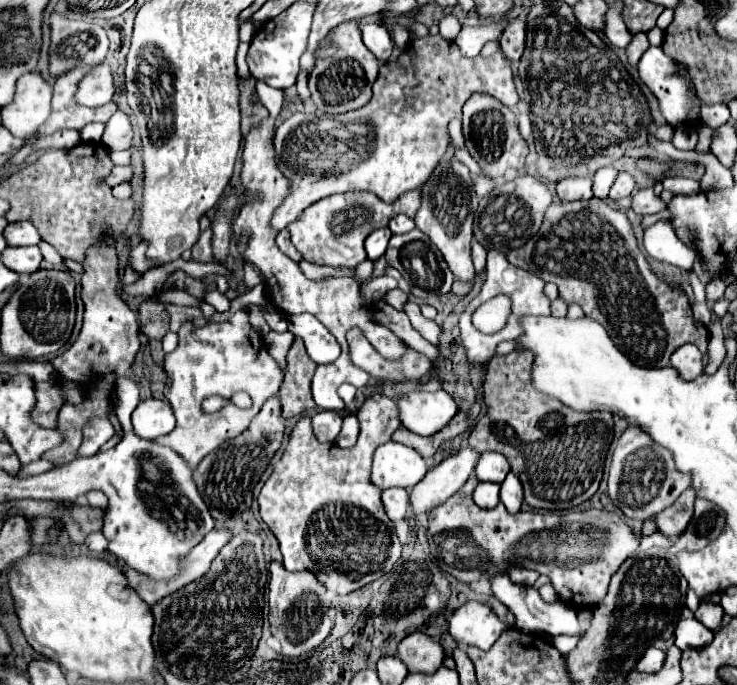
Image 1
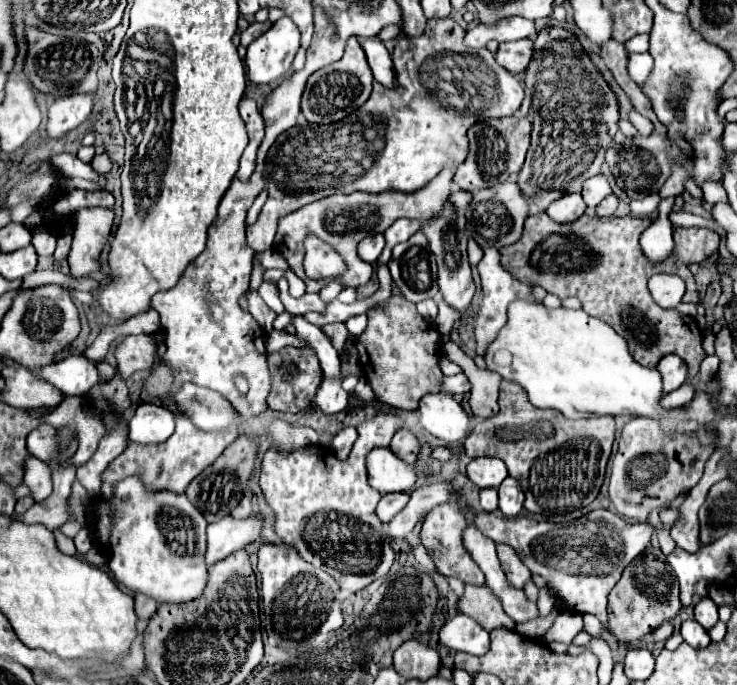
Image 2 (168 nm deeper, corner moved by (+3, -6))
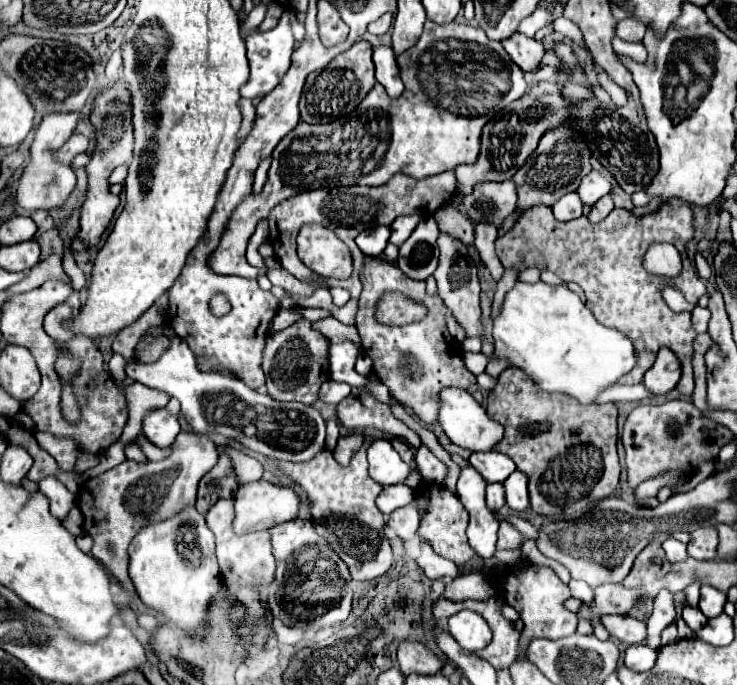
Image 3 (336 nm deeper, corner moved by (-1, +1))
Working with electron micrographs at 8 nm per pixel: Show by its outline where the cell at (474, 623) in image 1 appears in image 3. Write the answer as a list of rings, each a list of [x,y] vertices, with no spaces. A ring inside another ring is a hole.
[[[462,610],[454,616],[450,616],[448,632],[468,652],[478,652],[478,650],[486,648],[492,640],[492,632],[490,632],[486,620],[482,620],[482,616],[474,614],[470,610]]]

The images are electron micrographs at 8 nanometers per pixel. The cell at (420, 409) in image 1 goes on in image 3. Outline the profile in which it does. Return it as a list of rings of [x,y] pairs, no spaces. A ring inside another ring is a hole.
[[[460,388],[442,390],[442,404],[440,404],[438,422],[454,444],[458,444],[470,452],[488,452],[488,450],[496,448],[496,444],[504,436],[504,428],[500,426],[500,422],[490,420],[486,410],[474,400],[474,396],[468,390],[460,390]]]

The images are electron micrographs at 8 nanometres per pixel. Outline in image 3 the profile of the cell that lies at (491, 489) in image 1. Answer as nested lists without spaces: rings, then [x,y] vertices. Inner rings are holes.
[[[488,484],[486,486],[486,504],[492,512],[500,510],[506,504],[506,492],[502,484]]]

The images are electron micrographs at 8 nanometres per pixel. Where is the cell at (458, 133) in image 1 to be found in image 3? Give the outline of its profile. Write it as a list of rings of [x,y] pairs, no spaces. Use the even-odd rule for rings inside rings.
[[[442,172],[430,178],[410,178],[406,174],[394,174],[390,178],[388,184],[382,186],[336,186],[336,188],[318,188],[318,190],[308,190],[308,192],[300,192],[284,202],[280,202],[278,206],[274,206],[274,210],[270,210],[270,242],[274,246],[274,252],[280,260],[280,264],[294,274],[300,280],[308,280],[308,268],[300,262],[298,254],[296,254],[296,234],[304,224],[320,224],[320,226],[328,226],[330,230],[334,230],[334,234],[338,238],[342,238],[342,242],[346,242],[346,246],[352,252],[352,266],[354,272],[348,280],[328,280],[330,286],[342,286],[350,292],[352,298],[358,298],[362,292],[362,284],[360,284],[360,268],[362,268],[362,252],[358,250],[354,238],[370,228],[370,226],[378,226],[378,224],[392,224],[394,218],[402,216],[402,214],[420,214],[420,216],[430,216],[436,210],[440,210],[442,206],[446,206],[450,202],[450,198],[454,198],[456,194],[456,178],[452,172]]]

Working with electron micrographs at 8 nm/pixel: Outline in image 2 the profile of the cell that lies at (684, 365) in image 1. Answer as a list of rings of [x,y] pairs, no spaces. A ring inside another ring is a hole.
[[[678,355],[662,357],[658,363],[658,371],[662,373],[662,379],[664,379],[664,393],[678,389],[688,377],[688,367]]]

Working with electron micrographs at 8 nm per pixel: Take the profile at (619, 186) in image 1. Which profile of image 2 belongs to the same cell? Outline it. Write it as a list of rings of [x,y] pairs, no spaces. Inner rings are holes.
[[[612,193],[610,197],[606,197],[606,199],[596,207],[596,213],[598,213],[600,217],[612,217],[614,211],[616,211],[616,207],[618,207],[618,197]]]

